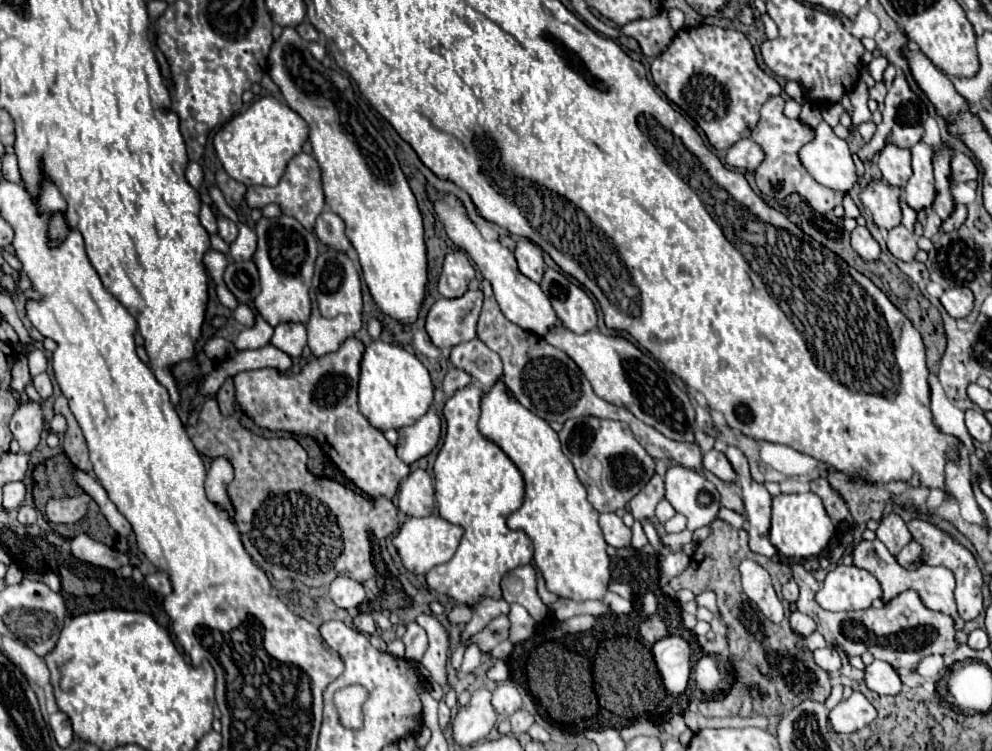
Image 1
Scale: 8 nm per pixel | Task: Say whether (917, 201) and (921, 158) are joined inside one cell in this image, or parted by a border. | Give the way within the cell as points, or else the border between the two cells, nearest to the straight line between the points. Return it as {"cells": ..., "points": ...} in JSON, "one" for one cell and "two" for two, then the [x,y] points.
{"cells":"one","points":[[919,200]]}

